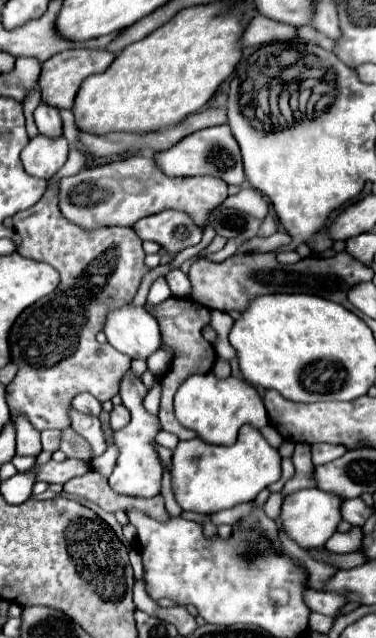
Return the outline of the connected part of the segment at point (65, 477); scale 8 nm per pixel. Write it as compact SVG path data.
M65 459L63 463L57 461L47 461L43 465L35 465L31 471L35 473L37 481L47 481L47 483L67 483L73 477L81 477L89 471L89 463L79 461L79 459Z

